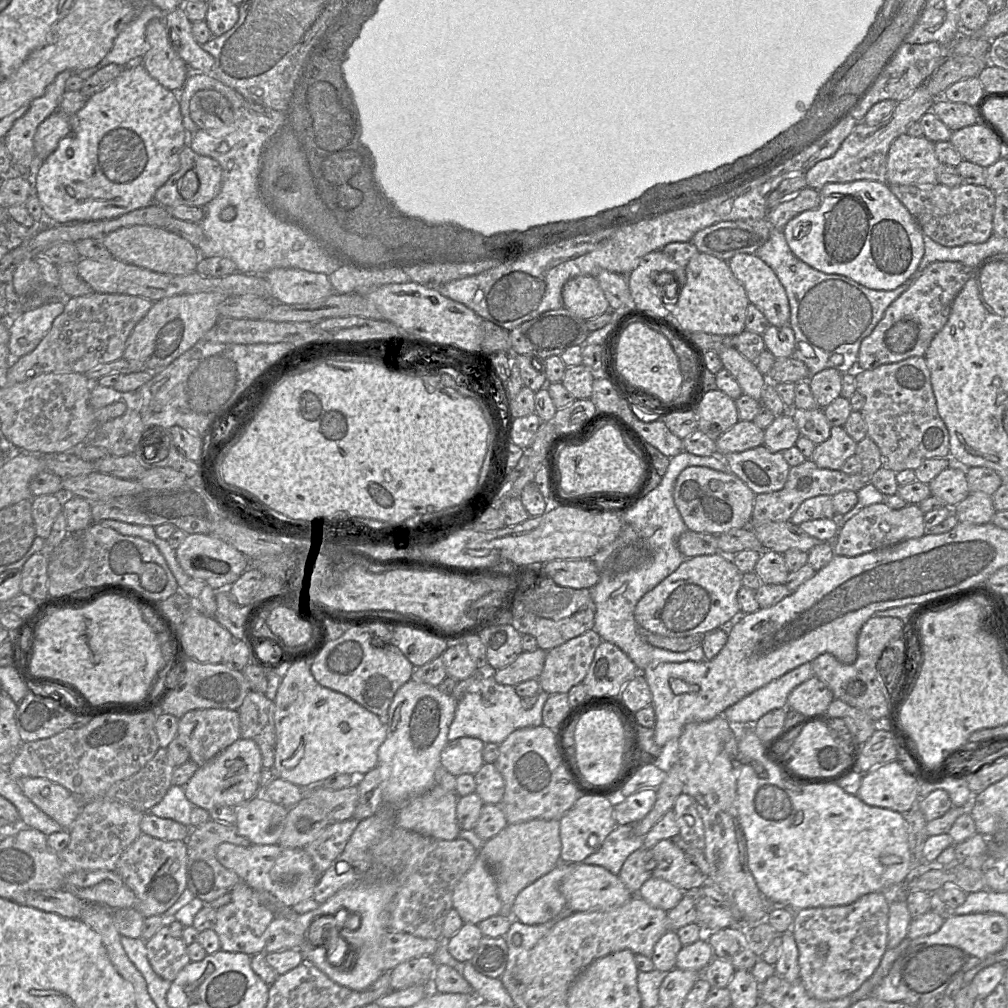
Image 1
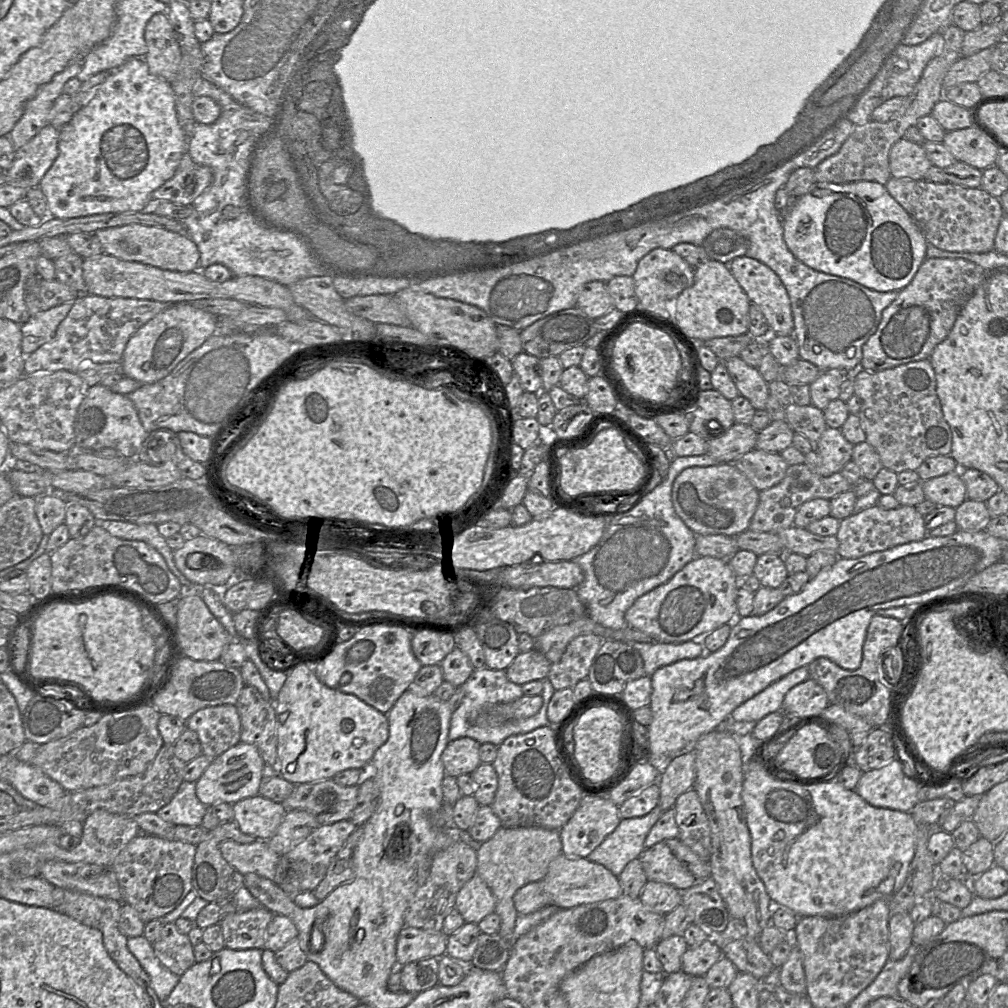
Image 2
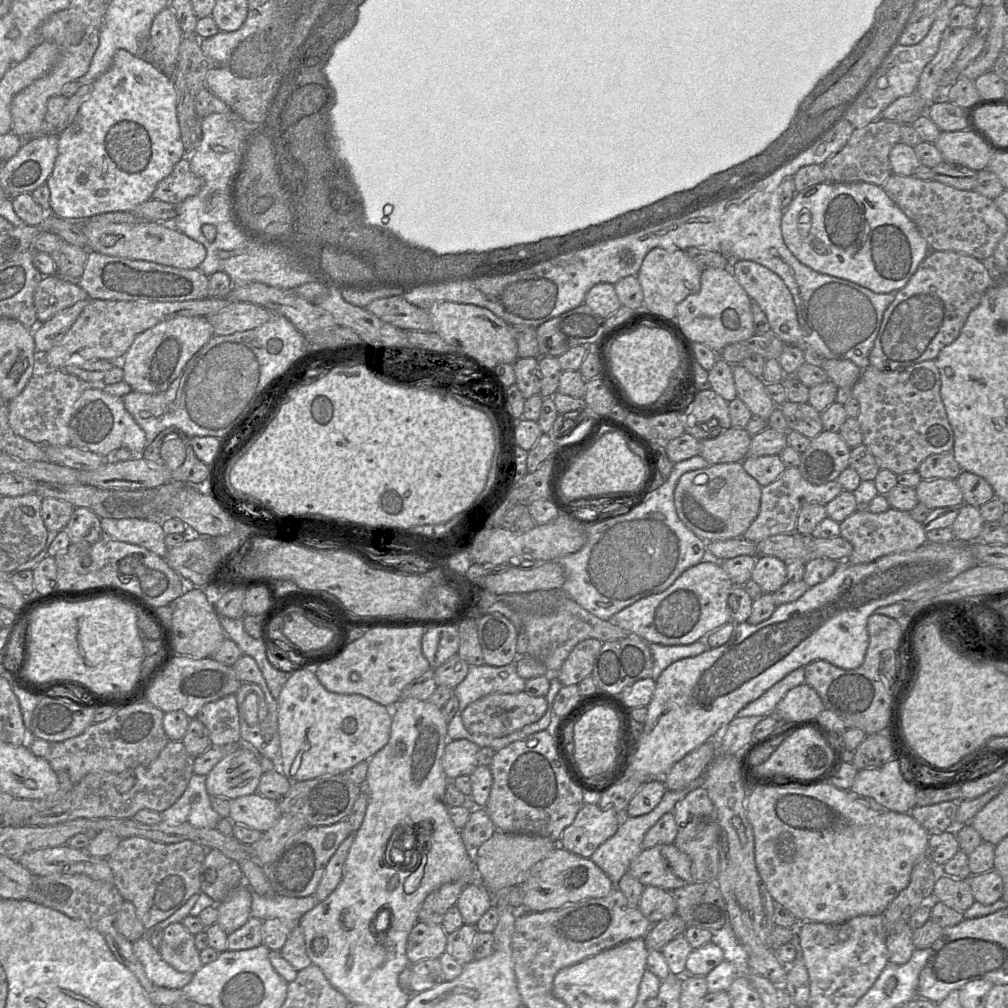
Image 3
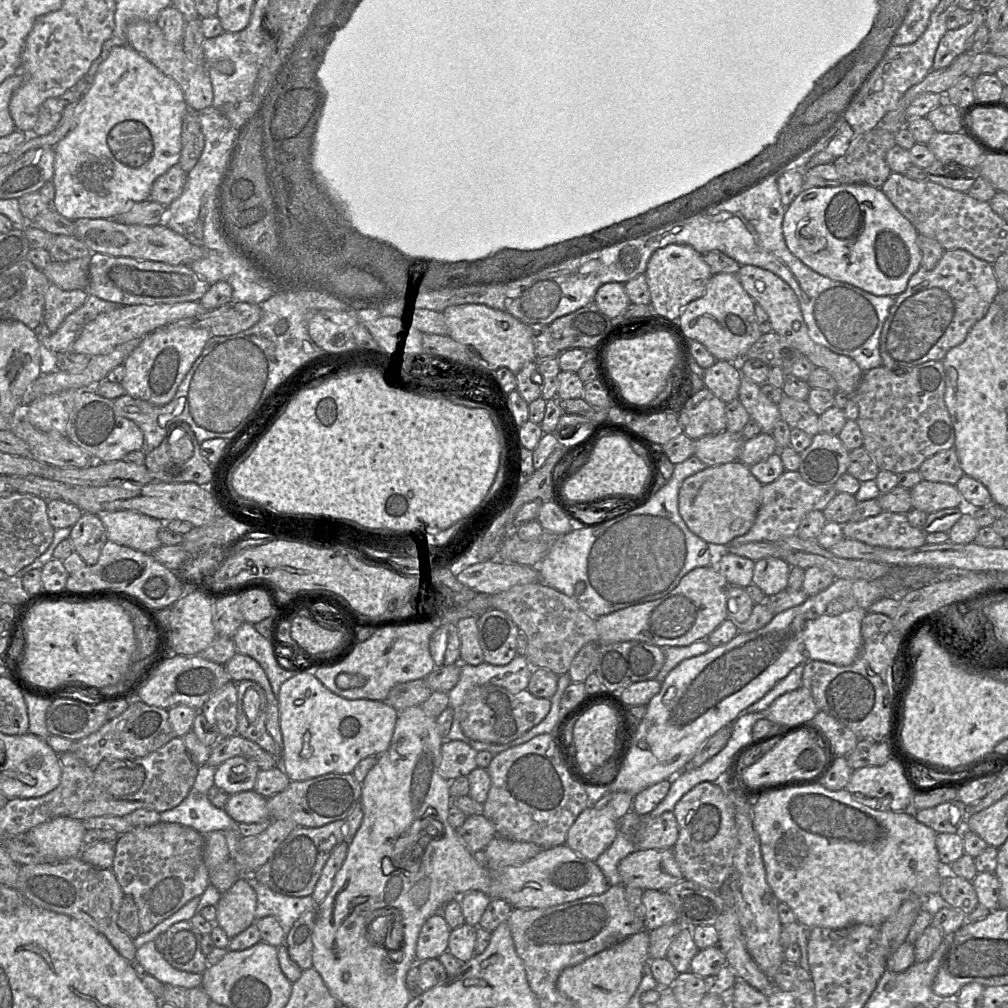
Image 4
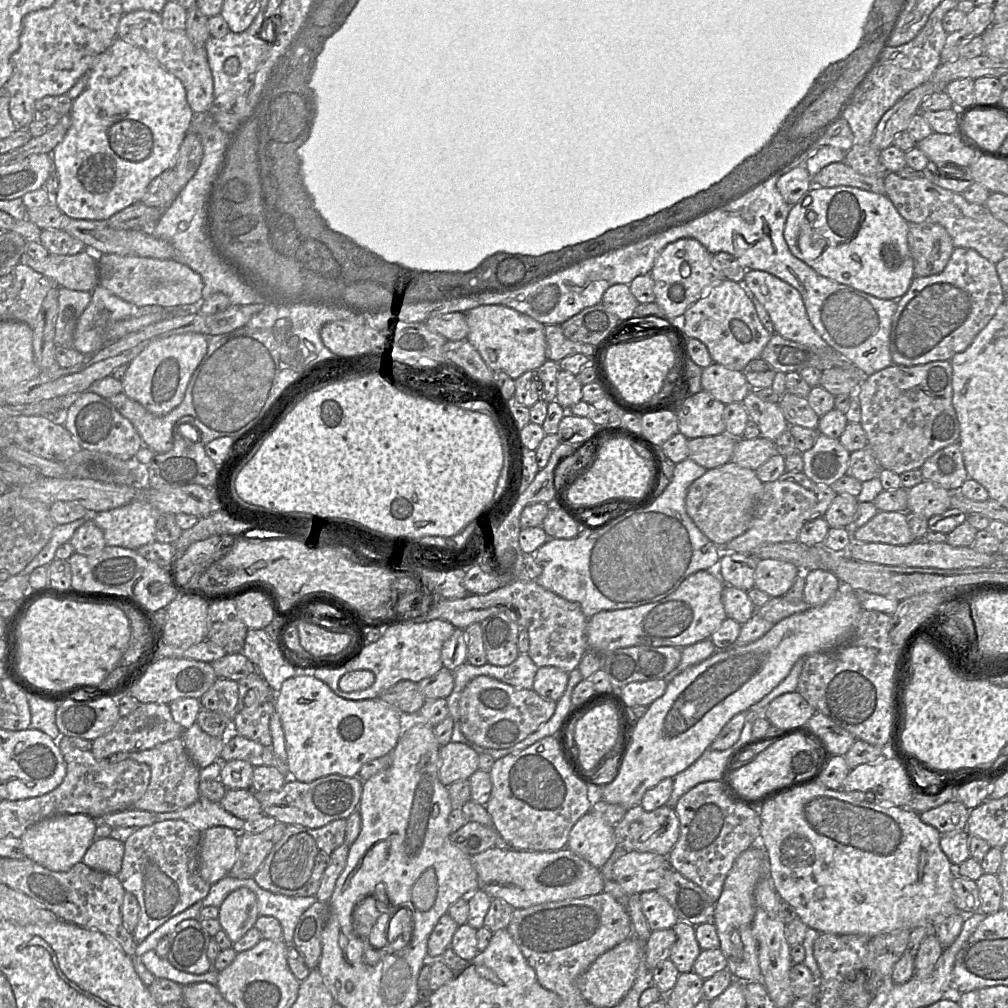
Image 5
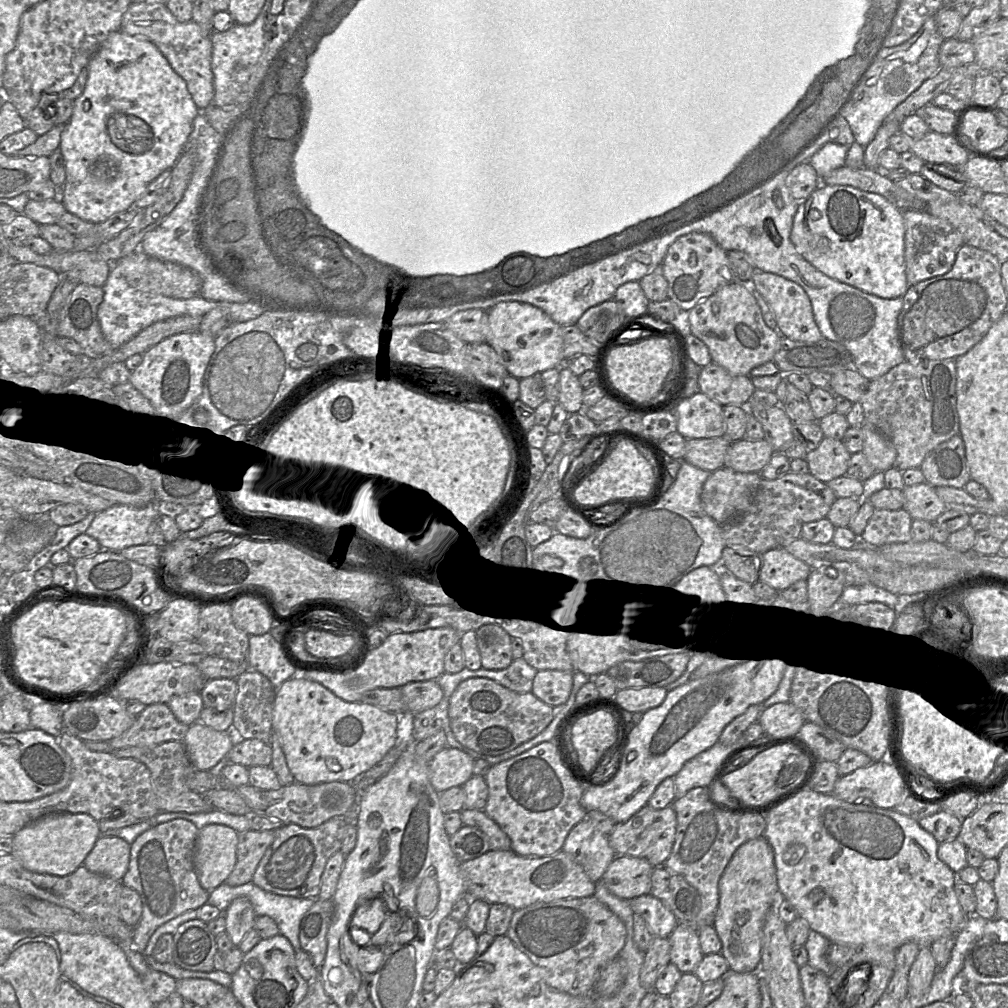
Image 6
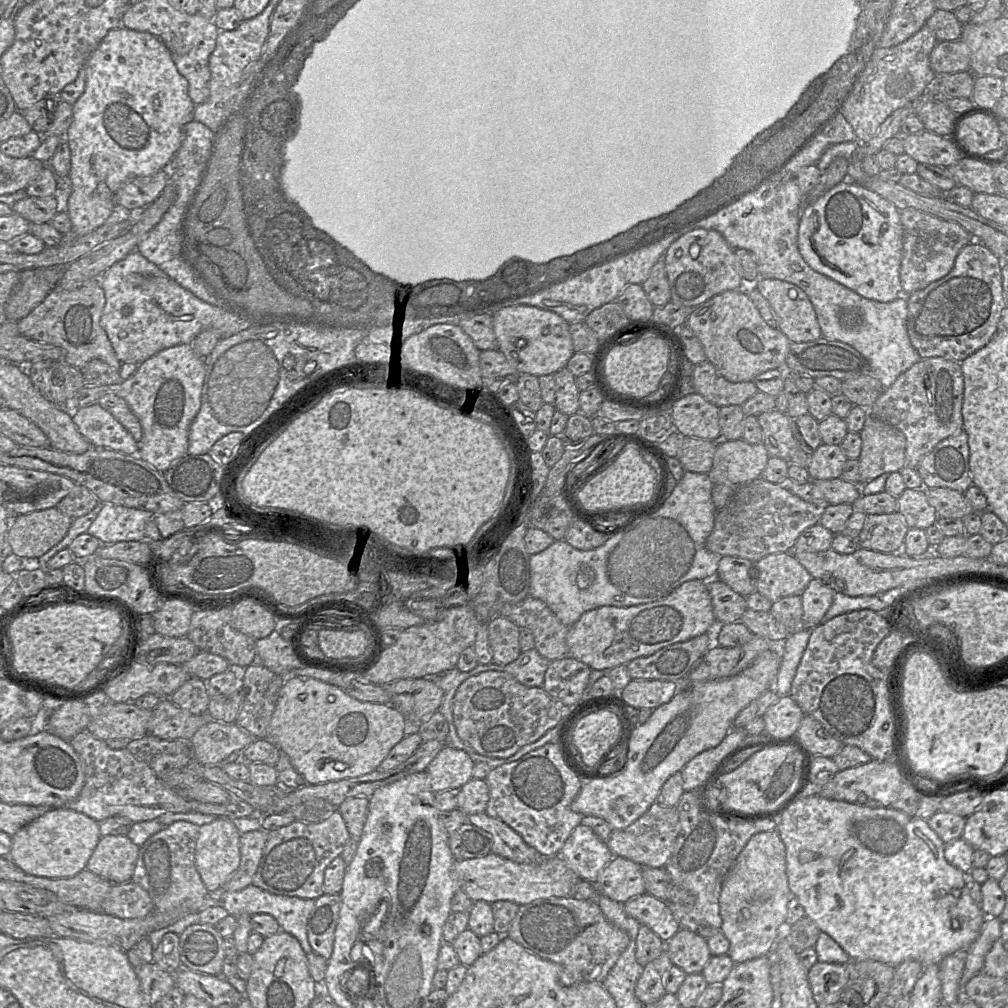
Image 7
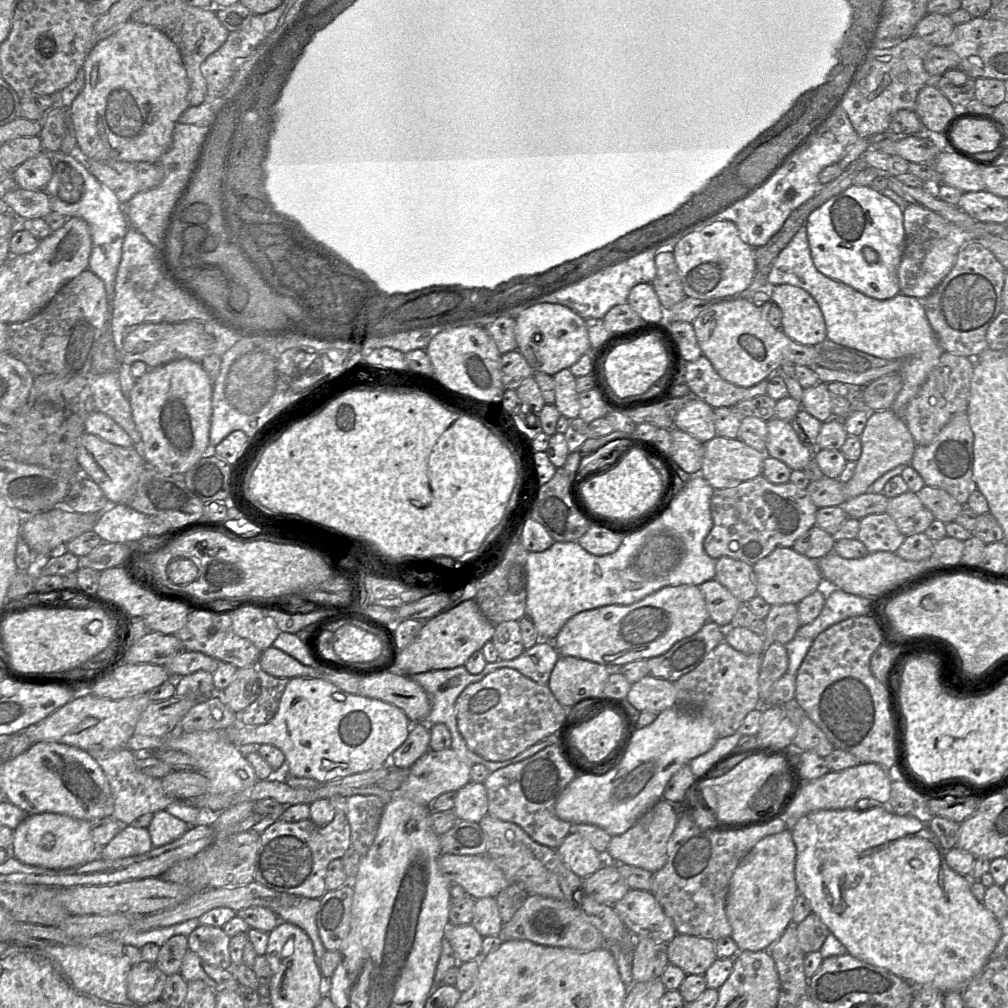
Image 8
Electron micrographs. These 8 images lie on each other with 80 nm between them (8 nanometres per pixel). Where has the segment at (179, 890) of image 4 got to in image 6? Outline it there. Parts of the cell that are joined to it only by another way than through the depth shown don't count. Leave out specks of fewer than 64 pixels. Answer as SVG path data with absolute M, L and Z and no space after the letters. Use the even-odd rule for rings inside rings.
M185 819L157 824L130 844L130 861L122 885L135 890L142 901L142 916L133 929L133 947L143 954L157 928L190 910L207 904L210 893L199 883L194 868L194 853L199 830Z

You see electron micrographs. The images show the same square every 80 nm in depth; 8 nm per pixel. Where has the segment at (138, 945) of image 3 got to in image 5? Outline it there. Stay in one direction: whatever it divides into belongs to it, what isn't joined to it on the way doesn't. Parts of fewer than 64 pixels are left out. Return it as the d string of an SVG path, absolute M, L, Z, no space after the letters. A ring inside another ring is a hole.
M155 950L147 951L139 958L147 970L152 973L156 979L168 979L180 984L181 986L201 982L206 982L213 985L217 984L219 972L214 969L201 975L180 971L174 968L167 959L157 956Z

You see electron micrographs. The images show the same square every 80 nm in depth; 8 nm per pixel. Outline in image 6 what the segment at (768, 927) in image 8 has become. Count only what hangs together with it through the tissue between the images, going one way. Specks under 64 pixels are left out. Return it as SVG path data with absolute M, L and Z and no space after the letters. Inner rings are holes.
M764 837L749 840L748 842L742 844L736 850L736 852L734 853L733 857L731 858L730 862L728 863L727 867L725 868L719 880L718 888L719 888L719 904L716 911L713 926L722 942L722 949L720 953L726 959L730 971L738 972L738 973L756 972L758 971L761 962L762 929L763 929L766 913L773 903L778 904L778 910L779 910L779 902L784 899L779 891L779 887L777 883L776 867L774 862L774 852L771 845L767 842L767 840Z

